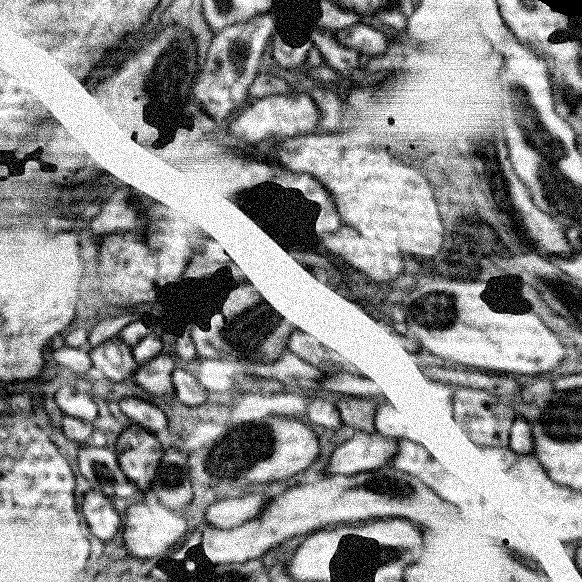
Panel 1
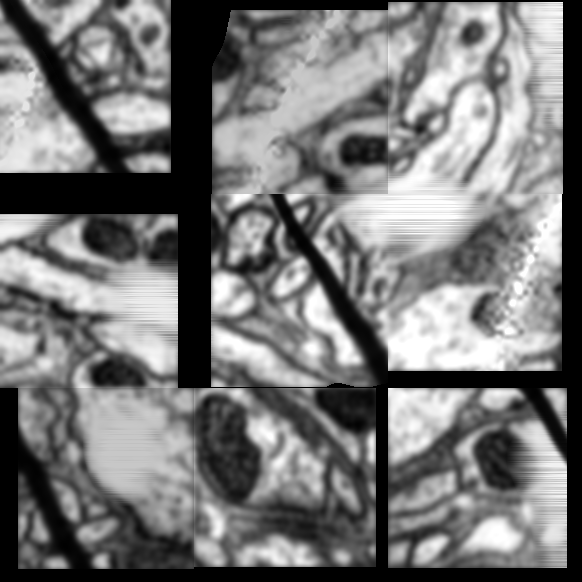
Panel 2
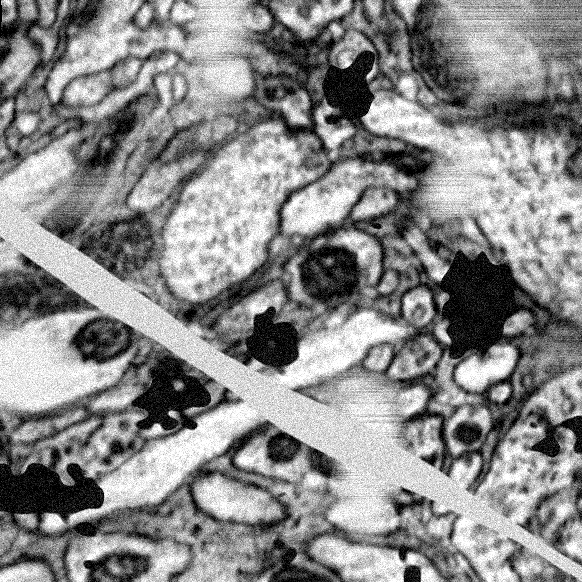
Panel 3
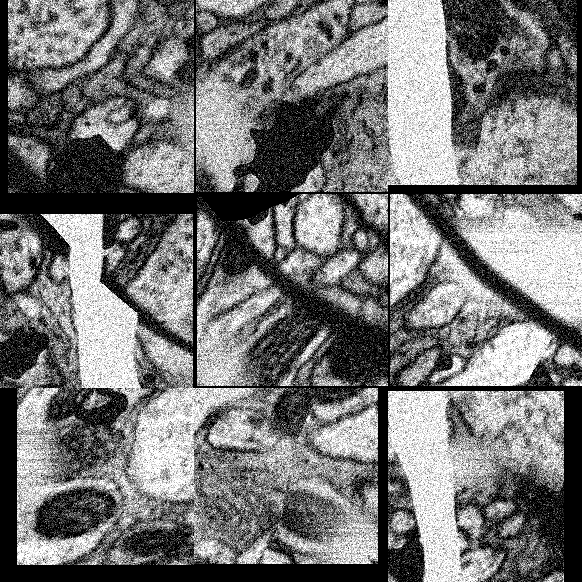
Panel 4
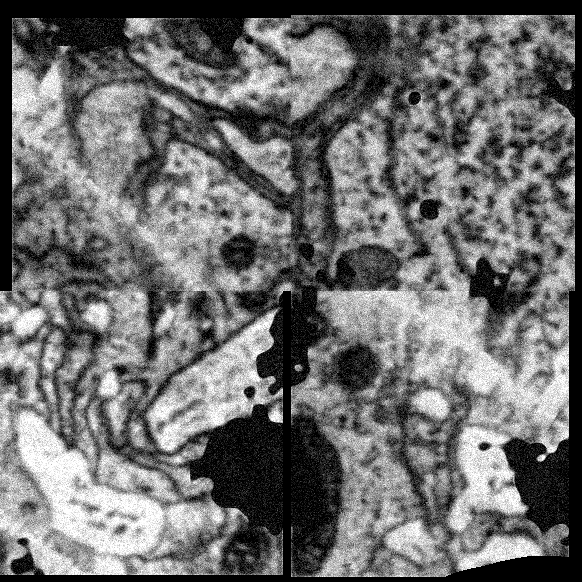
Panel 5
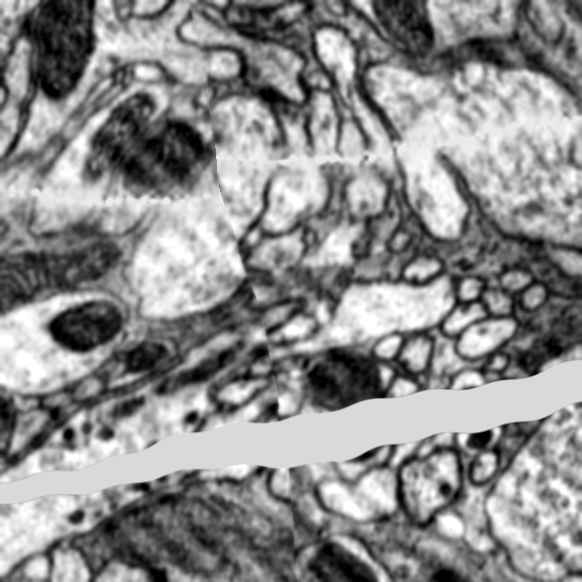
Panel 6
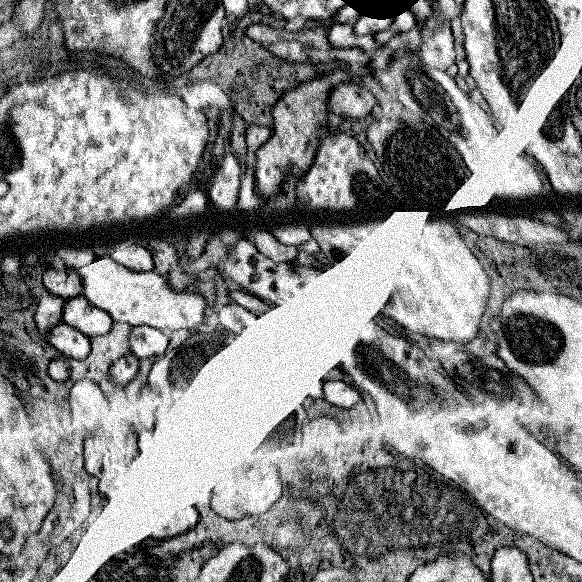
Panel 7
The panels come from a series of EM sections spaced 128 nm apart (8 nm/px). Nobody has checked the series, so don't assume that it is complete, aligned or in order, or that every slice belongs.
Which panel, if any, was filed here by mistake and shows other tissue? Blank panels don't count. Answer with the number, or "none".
5

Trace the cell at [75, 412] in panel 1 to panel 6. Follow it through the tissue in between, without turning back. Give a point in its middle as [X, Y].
[483, 339]

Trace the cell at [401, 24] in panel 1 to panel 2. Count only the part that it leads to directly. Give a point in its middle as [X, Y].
[48, 25]

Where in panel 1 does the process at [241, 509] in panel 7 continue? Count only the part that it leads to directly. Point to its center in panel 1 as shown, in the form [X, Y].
[149, 529]

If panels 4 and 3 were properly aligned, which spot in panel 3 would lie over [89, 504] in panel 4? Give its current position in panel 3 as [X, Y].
[99, 334]

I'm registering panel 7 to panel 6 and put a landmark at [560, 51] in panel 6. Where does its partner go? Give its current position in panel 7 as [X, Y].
[18, 79]

